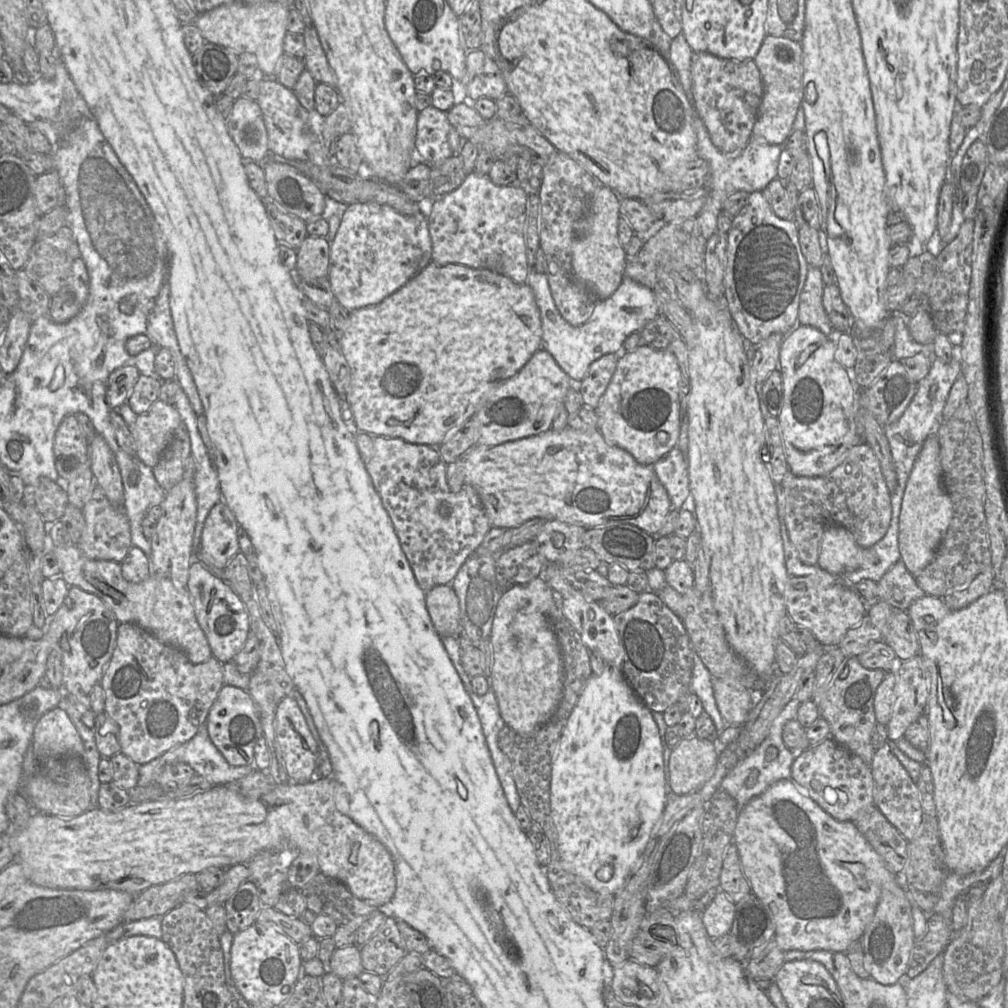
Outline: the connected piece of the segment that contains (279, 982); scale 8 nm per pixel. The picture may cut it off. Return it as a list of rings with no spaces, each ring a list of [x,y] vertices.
[[[256,921],[234,934],[230,961],[232,980],[248,1003],[279,1006],[288,1000],[299,979],[301,965],[299,945],[274,925]]]

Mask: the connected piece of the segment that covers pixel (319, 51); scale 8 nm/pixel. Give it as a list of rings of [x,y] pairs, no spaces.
[[[306,26],[302,35],[305,44],[303,58],[305,69],[309,71],[316,83],[323,83],[335,88],[337,79],[328,64],[315,27]]]

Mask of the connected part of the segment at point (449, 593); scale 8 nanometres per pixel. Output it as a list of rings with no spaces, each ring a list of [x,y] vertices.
[[[450,584],[437,585],[426,592],[426,608],[440,637],[452,636],[461,625],[458,597]]]

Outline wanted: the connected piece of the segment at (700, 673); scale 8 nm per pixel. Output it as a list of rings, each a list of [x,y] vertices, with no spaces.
[[[692,649],[693,670],[690,682],[690,692],[695,694],[701,701],[703,710],[712,719],[718,735],[728,727],[723,720],[714,698],[712,675],[698,654]]]

